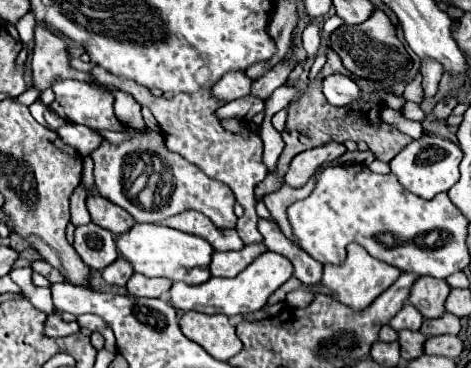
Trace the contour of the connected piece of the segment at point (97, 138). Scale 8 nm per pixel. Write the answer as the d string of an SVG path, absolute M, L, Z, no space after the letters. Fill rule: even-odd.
M75 123L63 125L61 129L57 129L57 133L67 145L75 147L83 157L91 155L93 149L97 149L103 141L103 137L95 129L89 129L85 125L75 125Z

